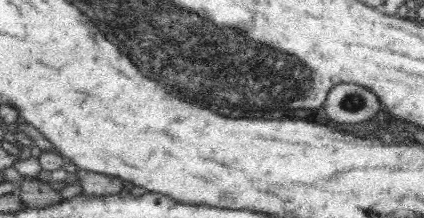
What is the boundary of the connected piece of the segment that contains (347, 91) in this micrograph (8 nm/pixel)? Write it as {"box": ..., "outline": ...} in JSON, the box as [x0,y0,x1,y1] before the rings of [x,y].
{"box":[323,82,384,124],"outline":[[[346,82],[331,89],[323,109],[337,123],[356,124],[372,119],[384,105],[367,87]]]}

